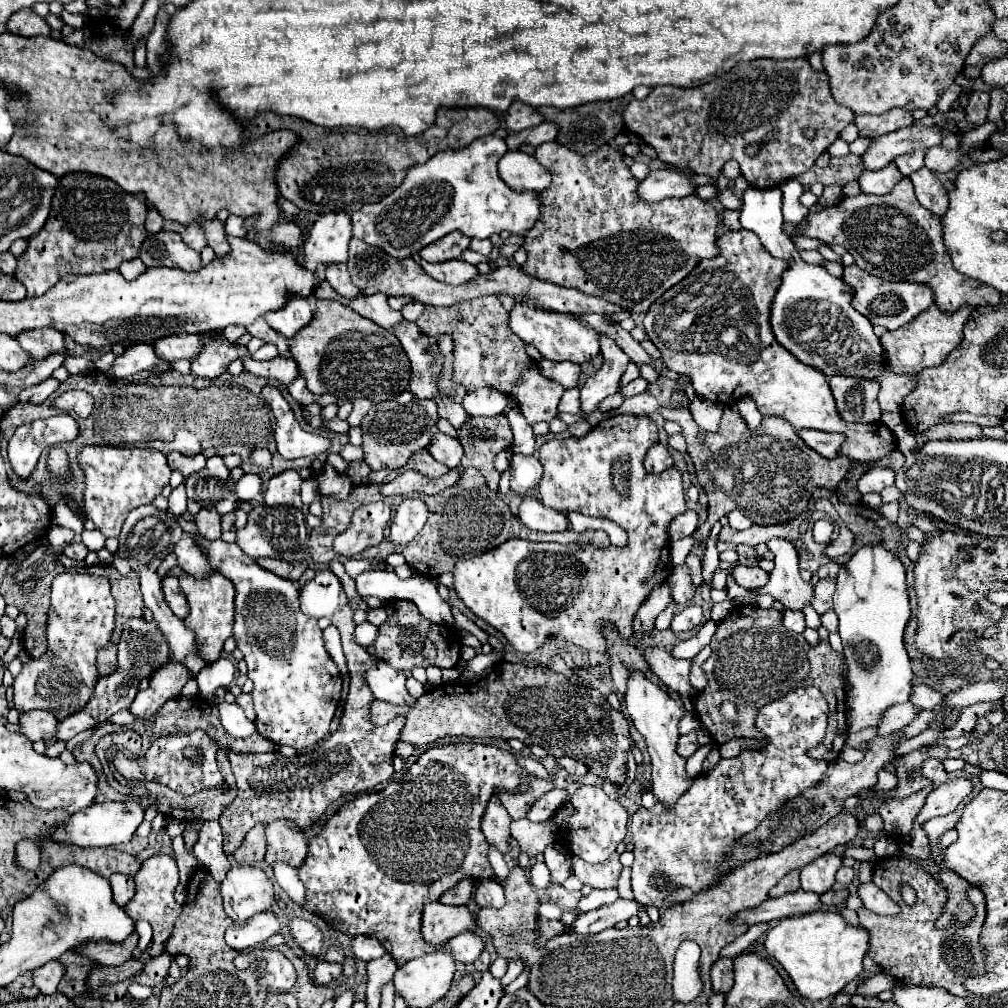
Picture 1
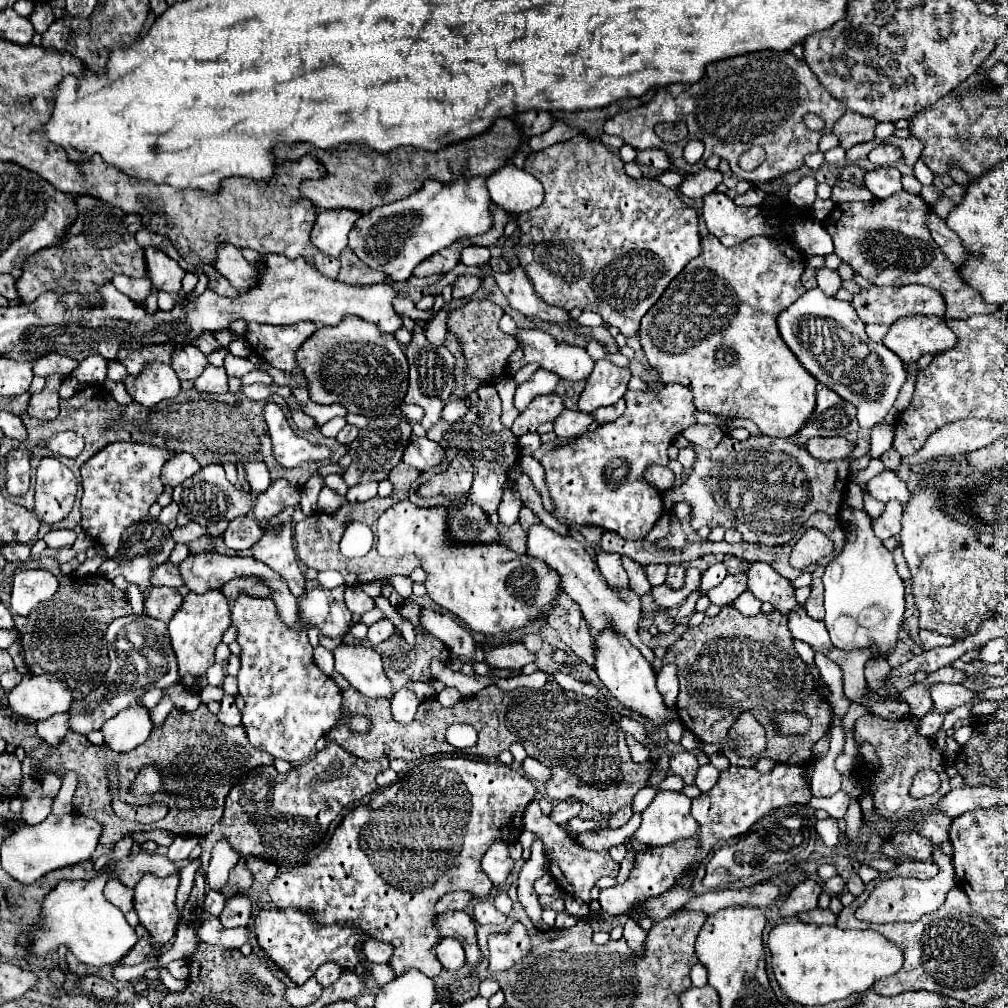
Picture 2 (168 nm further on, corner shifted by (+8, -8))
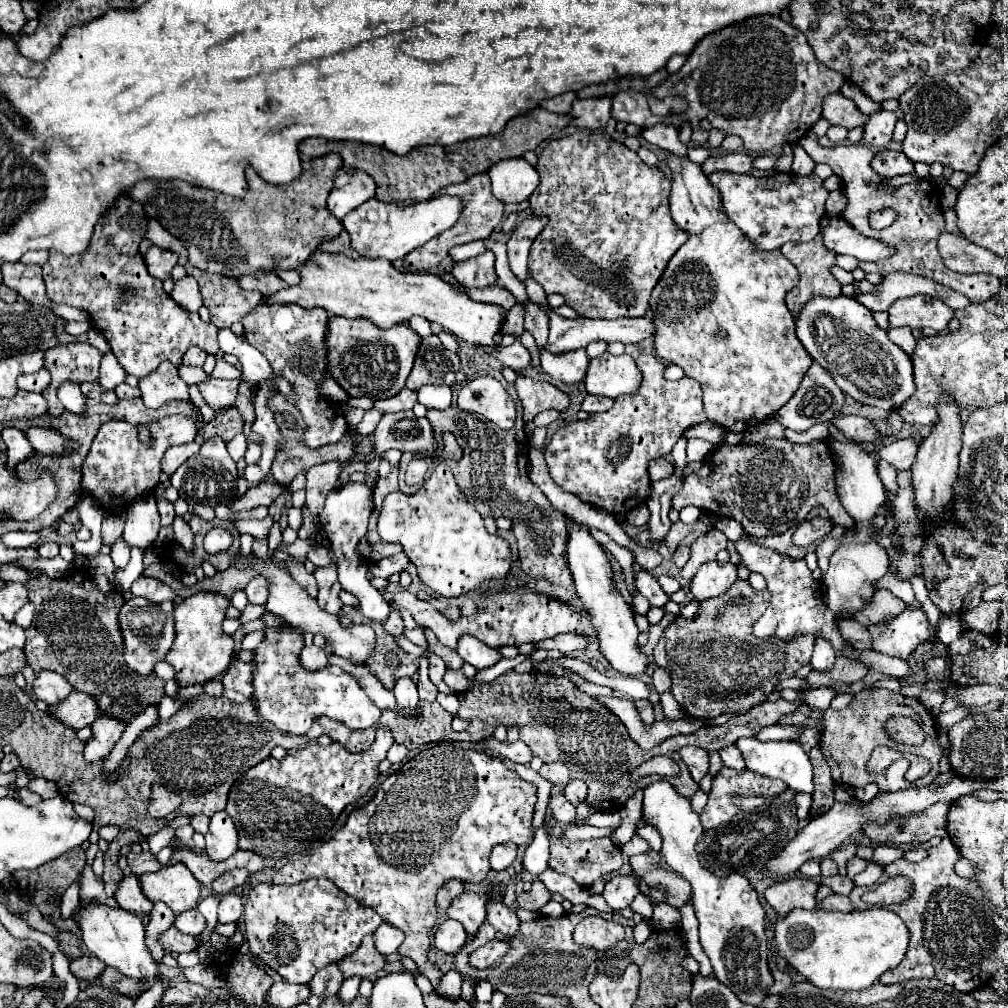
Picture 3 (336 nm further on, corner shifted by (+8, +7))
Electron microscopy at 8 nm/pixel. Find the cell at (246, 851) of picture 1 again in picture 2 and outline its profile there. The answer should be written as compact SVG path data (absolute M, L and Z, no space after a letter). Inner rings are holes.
M241 857L239 863L231 869L229 873L229 881L227 881L227 887L223 889L225 895L233 895L235 891L247 891L253 883L253 875L247 867L247 857Z

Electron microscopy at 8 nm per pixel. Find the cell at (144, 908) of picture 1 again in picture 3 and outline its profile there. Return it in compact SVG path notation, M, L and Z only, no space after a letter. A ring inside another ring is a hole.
M181 862L161 868L157 872L143 874L139 880L143 894L151 902L163 900L175 914L197 906L201 884Z

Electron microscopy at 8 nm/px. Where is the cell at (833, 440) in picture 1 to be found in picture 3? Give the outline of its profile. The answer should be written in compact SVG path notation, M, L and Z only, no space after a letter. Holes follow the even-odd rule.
M837 416L837 418L833 418L833 424L837 426L837 430L843 436L853 438L855 442L879 442L881 440L881 432L867 418Z

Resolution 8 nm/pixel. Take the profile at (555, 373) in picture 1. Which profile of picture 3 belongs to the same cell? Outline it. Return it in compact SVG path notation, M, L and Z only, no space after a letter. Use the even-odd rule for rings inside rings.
M515 340L511 346L501 346L501 348L495 346L495 344L491 344L491 346L475 344L475 348L483 350L483 352L491 352L493 358L497 358L497 360L503 362L505 366L513 368L517 374L519 374L523 368L529 368L529 362L531 362L531 356L529 356L527 348L525 348L519 340Z

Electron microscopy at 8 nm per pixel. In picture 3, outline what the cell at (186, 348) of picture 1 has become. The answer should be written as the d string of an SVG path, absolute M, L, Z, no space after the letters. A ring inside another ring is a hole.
M191 346L185 352L185 356L183 356L183 364L187 364L187 366L203 366L205 364L205 358L207 358L207 352L203 352L201 348Z

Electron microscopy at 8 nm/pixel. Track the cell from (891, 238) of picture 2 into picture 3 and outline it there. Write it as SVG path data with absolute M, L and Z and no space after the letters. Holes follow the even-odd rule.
M809 130L807 136L803 136L801 146L805 148L805 152L815 162L829 164L833 174L843 178L843 192L847 196L847 206L845 206L841 216L853 228L857 228L859 232L865 232L867 236L877 236L879 240L883 238L889 244L895 244L895 248L897 248L895 256L891 260L885 260L883 264L859 264L859 268L863 272L877 272L881 276L887 276L891 272L907 272L907 274L923 276L923 278L929 278L937 284L949 286L949 288L965 294L975 304L991 300L999 292L1001 284L995 276L989 276L989 274L959 274L959 272L951 272L943 264L941 254L937 250L937 240L939 240L939 234L945 226L945 218L943 218L943 210L941 210L941 204L939 204L939 188L935 184L921 180L921 182L913 182L913 184L903 184L899 188L885 188L883 186L885 178L879 176L871 168L871 158L873 158L871 148L867 148L863 144L847 144L847 146L839 144L839 146L825 148L817 142L815 132ZM885 208L895 210L897 218L889 228L885 228L881 232L875 232L869 226L869 214L877 212L877 210L885 210Z

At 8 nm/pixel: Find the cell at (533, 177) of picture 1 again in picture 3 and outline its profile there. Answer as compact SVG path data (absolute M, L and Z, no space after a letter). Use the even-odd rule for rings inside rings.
M523 158L501 160L489 168L491 194L503 204L519 204L527 200L539 186L537 170Z

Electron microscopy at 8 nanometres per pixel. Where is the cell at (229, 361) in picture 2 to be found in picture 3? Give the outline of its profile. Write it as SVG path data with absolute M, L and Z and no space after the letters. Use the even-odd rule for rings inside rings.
M121 196L115 202L115 208L111 212L107 212L107 216L103 216L103 220L99 220L99 224L95 226L95 234L91 238L89 248L85 252L81 252L79 256L69 256L69 258L61 256L61 262L59 262L61 284L55 286L55 284L47 282L49 300L53 300L55 304L69 304L79 310L85 310L91 316L95 330L99 330L107 338L119 364L127 370L127 374L133 374L137 378L143 378L149 372L153 372L163 360L175 364L175 366L181 366L181 358L189 346L199 346L207 354L217 352L215 324L203 322L199 318L199 314L183 310L163 290L161 280L155 280L153 276L147 274L143 258L139 256L139 242L145 238L145 232L147 232L147 216L143 212L143 206L135 200L131 200L129 196ZM129 288L135 292L135 296L123 300L123 292Z

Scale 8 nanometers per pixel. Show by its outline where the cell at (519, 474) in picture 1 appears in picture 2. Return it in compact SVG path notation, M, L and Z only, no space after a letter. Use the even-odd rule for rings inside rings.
M511 481L511 483L507 483L507 485L505 485L503 501L501 501L499 509L497 509L501 523L505 523L505 525L513 525L513 523L517 521L517 517L519 517L521 507L523 507L521 495L519 495L519 491L517 491L515 481Z

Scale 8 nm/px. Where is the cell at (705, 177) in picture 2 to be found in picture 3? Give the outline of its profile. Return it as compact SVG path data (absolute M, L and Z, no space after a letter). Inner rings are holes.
M725 152L725 154L713 154L703 162L703 172L711 174L717 170L725 172L737 172L737 174L747 174L753 170L753 158L747 152Z

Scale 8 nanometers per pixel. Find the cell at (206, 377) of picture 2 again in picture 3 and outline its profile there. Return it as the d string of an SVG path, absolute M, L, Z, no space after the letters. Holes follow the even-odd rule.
M215 378L199 384L199 390L201 390L205 402L215 412L227 410L235 404L237 388L239 388L239 382L227 382L227 380L215 380Z

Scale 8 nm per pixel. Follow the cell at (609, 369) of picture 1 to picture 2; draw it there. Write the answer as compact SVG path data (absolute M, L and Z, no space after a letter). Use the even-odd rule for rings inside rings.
M595 361L595 369L587 379L587 385L579 397L579 411L591 413L599 407L615 405L627 391L631 379L629 369L621 369L611 361Z

